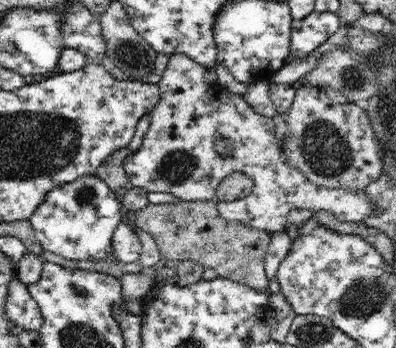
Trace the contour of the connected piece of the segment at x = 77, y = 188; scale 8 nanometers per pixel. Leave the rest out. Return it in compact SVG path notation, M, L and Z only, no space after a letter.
M95 175L79 177L75 181L63 183L53 187L43 203L37 207L37 211L30 217L32 229L37 240L45 250L60 255L71 261L103 261L103 259L115 259L113 254L112 238L117 226L122 223L121 202L115 197L115 192Z

